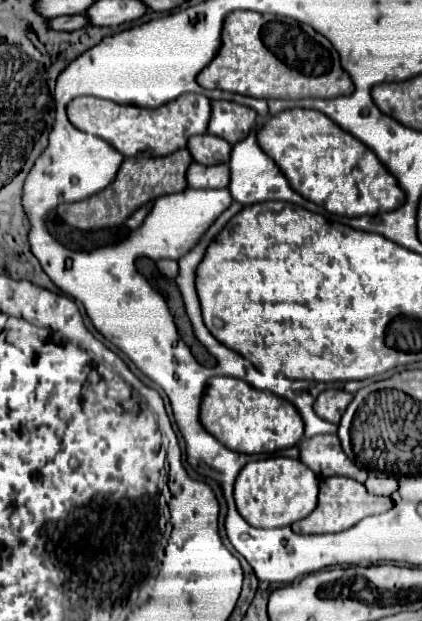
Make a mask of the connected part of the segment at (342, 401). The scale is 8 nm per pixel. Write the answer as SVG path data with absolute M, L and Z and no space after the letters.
M324 390L318 398L316 398L316 404L314 404L314 412L332 422L332 424L338 424L346 406L352 402L352 394L344 392L344 390Z

